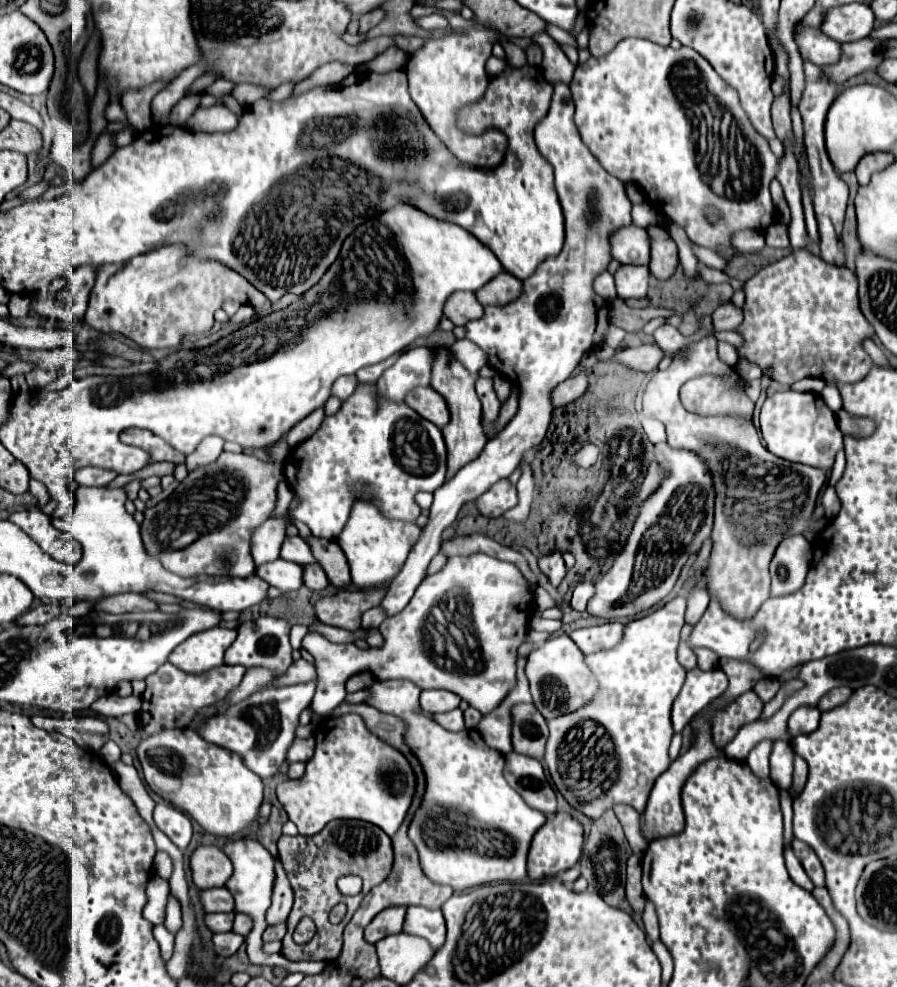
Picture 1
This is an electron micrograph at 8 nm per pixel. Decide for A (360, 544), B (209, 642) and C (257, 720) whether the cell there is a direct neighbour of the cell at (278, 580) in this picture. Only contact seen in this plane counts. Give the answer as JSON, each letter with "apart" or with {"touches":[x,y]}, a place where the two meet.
{"A":"apart","B":"apart","C":"apart"}

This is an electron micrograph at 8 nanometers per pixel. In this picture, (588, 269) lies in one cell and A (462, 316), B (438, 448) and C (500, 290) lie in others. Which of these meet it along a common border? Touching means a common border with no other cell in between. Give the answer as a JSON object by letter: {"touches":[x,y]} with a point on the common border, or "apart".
{"A":{"touches":[476,318]},"B":{"touches":[440,485]},"C":{"touches":[510,301]}}

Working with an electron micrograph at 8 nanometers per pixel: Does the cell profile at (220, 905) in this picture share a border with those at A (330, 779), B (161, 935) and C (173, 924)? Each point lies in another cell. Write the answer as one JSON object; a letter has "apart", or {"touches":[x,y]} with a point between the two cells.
{"A":"apart","B":"apart","C":"apart"}

